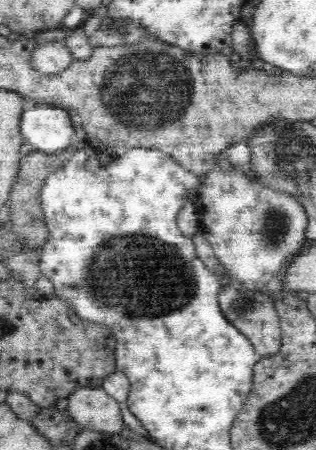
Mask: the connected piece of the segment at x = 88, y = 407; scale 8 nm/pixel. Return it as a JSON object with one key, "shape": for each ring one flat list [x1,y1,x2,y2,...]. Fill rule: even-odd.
{"shape":[[79,385,69,395,68,412,80,429,119,434,124,429,123,416,116,399,102,386]]}

